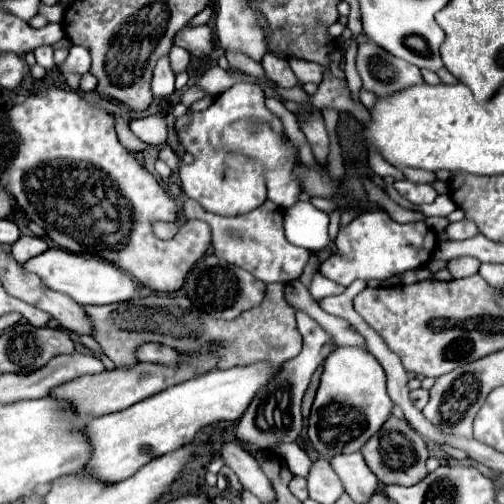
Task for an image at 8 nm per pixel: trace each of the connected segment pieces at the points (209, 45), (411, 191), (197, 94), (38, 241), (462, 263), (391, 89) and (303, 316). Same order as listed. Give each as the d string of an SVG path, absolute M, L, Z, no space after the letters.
M187 24L175 34L175 46L185 48L193 58L203 58L213 50L215 36L207 24L201 24L201 26Z
M401 180L393 184L395 190L413 204L431 204L439 194L431 184L415 184L409 180Z
M191 86L191 88L187 88L183 94L181 94L181 102L185 104L185 106L191 106L193 102L197 102L197 100L201 100L201 98L205 98L205 96L209 96L203 88L199 88L199 86Z
M21 236L21 240L17 240L17 242L13 244L11 254L13 254L13 258L15 258L19 264L23 264L23 262L27 262L27 260L33 258L33 256L43 254L47 248L49 248L47 242L45 242L43 238L39 238L39 236Z
M463 258L463 260L451 260L447 264L447 270L451 272L453 278L465 278L465 276L471 276L471 274L477 274L479 270L479 260L473 260L473 258Z
M373 42L359 44L357 72L363 80L363 88L373 92L377 98L387 98L401 92L403 88L423 84L419 68L397 56L391 56Z
M297 310L296 321L298 331L303 336L303 350L299 356L283 362L283 366L271 376L271 380L257 390L251 404L247 406L245 414L239 420L237 426L237 440L243 444L253 444L261 450L275 442L295 442L299 440L301 428L303 428L303 416L301 416L301 400L309 386L309 380L313 372L321 366L321 362L329 356L327 352L327 332L307 315L303 310Z

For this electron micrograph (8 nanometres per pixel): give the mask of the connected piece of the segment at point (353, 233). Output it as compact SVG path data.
M367 210L357 218L353 218L351 224L339 228L335 240L337 252L335 256L327 258L321 264L319 272L341 286L349 286L357 278L385 280L405 270L425 266L431 260L431 252L435 250L435 244L437 244L437 236L425 226L425 222L397 224L383 210Z

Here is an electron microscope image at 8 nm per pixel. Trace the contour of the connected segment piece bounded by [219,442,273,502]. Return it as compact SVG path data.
M221 442L219 444L219 458L225 462L225 466L229 466L237 474L243 488L251 490L263 502L273 500L271 482L267 480L267 476L263 476L257 462L249 456L249 452L241 444Z

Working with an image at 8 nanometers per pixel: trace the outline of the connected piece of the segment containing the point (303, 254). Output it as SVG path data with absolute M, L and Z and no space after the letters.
M185 200L181 212L185 214L185 218L197 218L211 226L211 246L215 250L215 256L251 272L261 282L283 282L283 284L293 282L301 276L301 270L309 260L309 252L305 248L287 242L283 234L283 210L271 204L271 200L263 202L263 206L255 208L253 212L235 218L207 212L195 200Z

